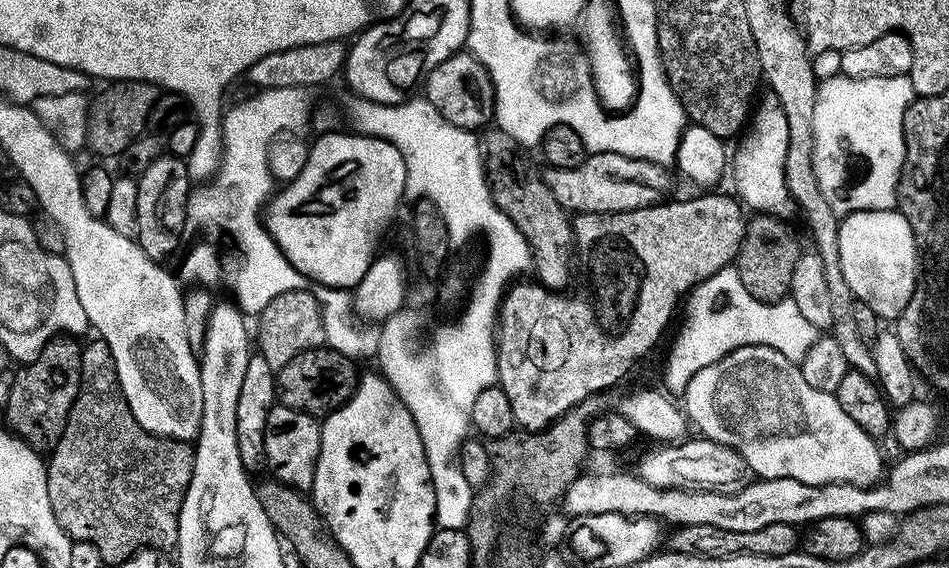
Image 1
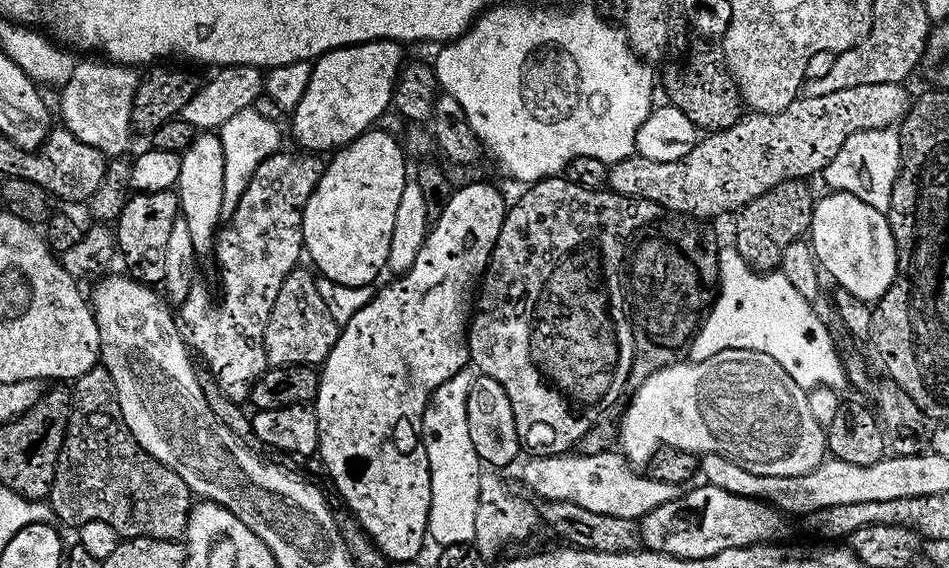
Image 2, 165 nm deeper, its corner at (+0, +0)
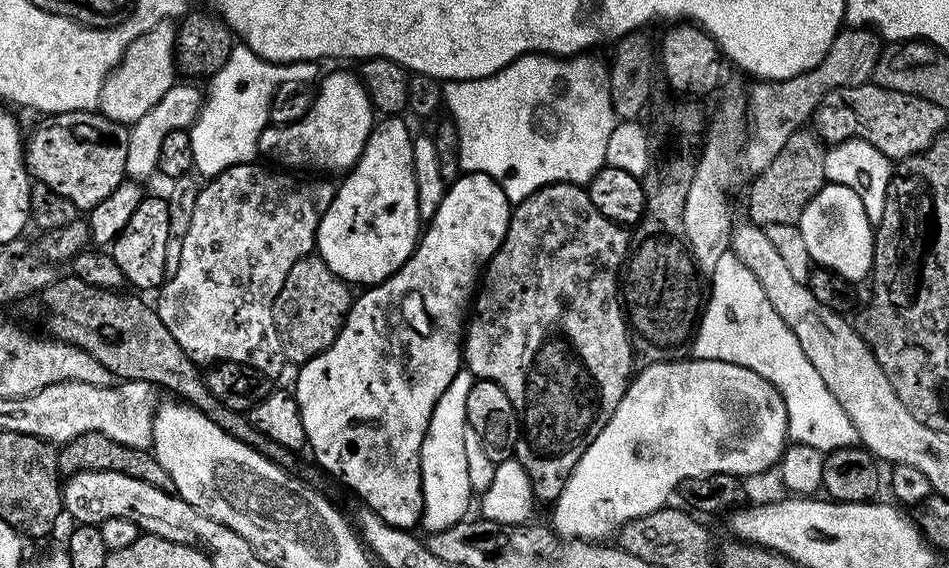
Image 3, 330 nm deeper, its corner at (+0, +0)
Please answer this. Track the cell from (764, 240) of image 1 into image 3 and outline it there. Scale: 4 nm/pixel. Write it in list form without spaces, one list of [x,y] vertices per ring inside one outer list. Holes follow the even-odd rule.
[[[801,130],[790,134],[786,146],[782,146],[778,158],[766,166],[766,170],[755,173],[752,189],[748,192],[748,216],[751,223],[761,226],[769,224],[796,224],[802,210],[806,210],[814,194],[825,191],[824,153],[826,145],[815,131]]]

